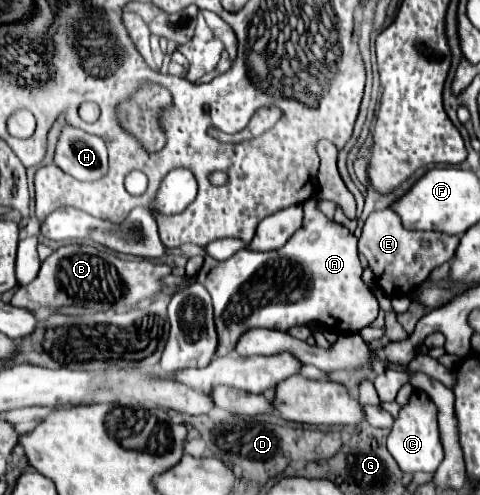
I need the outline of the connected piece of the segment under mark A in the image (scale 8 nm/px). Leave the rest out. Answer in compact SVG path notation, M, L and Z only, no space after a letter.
M315 198L305 202L303 226L283 248L269 252L245 248L223 262L205 256L197 280L213 298L219 336L215 356L233 352L239 338L251 328L289 330L315 320L337 334L359 332L373 324L379 312L377 300L361 280L361 274L357 238L343 224L329 220L317 208Z

